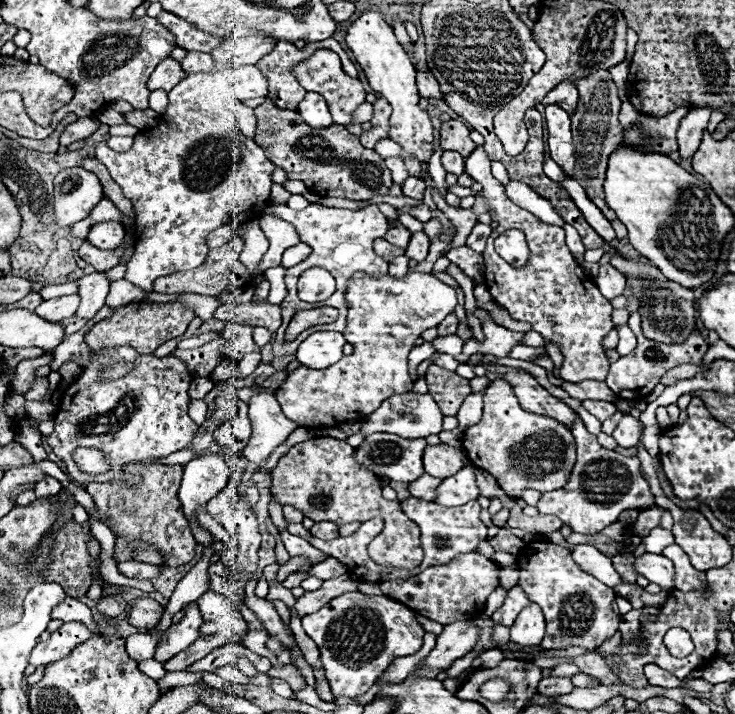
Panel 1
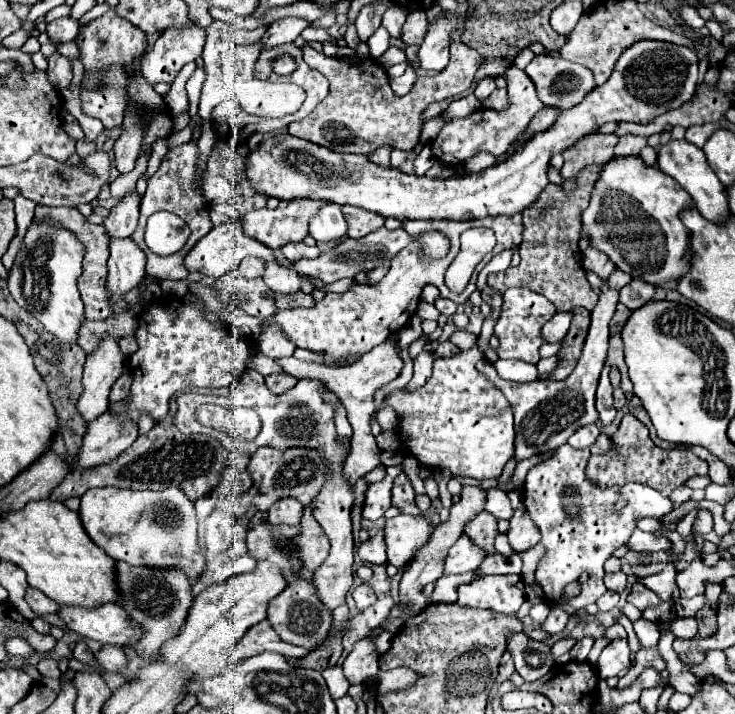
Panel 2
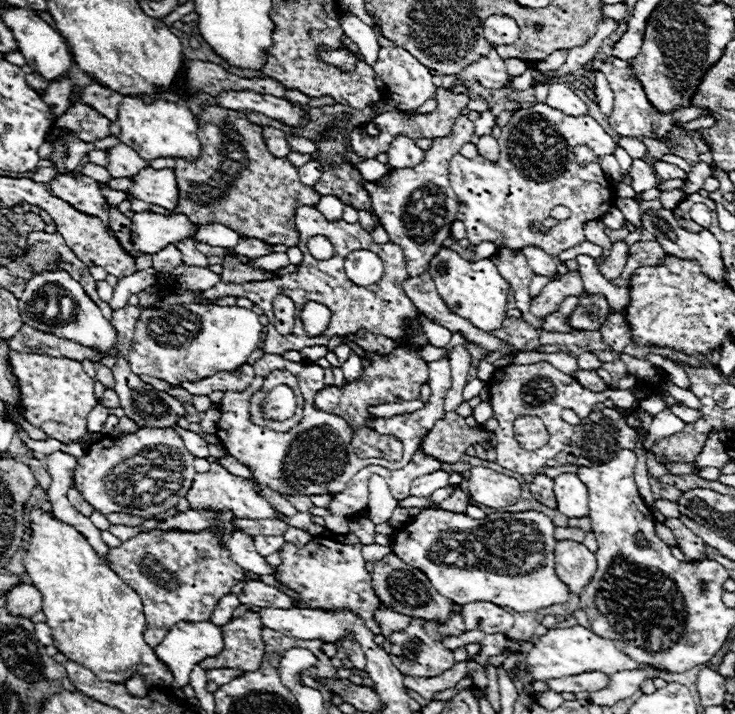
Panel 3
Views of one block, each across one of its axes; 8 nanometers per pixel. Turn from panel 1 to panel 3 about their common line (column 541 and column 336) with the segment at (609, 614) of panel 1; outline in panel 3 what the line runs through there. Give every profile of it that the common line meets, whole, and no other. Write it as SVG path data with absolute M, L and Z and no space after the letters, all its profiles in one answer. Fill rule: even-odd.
M318 536L306 544L306 548L284 544L280 552L282 564L278 566L276 578L300 594L302 600L294 602L296 608L352 608L374 634L380 634L380 628L374 622L374 606L378 604L378 598L372 590L370 574L364 568L366 560L362 558L362 544L340 544ZM344 638L344 640L336 642L336 648L344 650L344 654L346 654L348 660L354 664L354 668L358 668L358 670L364 670L364 668L366 668L366 656L364 656L362 648L360 648L356 642Z

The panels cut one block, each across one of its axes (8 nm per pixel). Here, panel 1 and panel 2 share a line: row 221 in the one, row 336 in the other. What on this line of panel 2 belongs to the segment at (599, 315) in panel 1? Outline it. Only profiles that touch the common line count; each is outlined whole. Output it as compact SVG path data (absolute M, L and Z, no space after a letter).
M510 288L504 292L504 304L500 310L500 316L494 326L494 336L500 340L498 356L508 360L524 360L536 364L540 360L538 348L544 344L540 336L540 328L546 320L550 320L556 314L556 308L550 300L542 298L540 294L528 290L528 288Z

